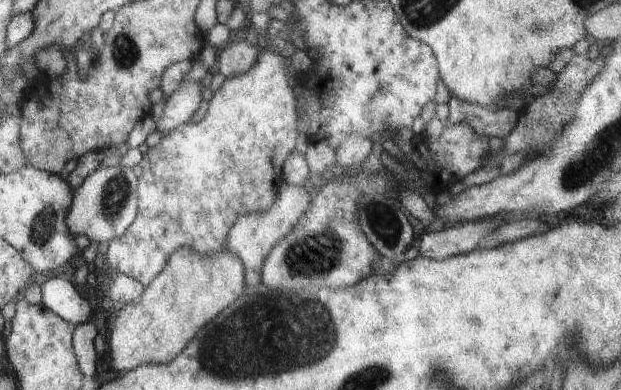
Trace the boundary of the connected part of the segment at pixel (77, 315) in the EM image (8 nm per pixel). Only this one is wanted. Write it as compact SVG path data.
M52 277L39 282L41 304L51 309L52 313L66 321L78 325L92 321L91 309L84 294L79 293L66 279Z

